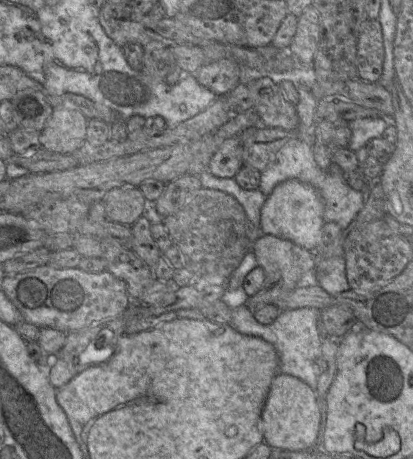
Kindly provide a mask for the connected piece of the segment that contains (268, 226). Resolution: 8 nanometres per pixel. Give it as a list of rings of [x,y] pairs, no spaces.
[[[298,180],[278,184],[261,208],[260,230],[263,235],[283,237],[308,251],[314,251],[319,246],[324,224],[321,196],[312,186]]]

